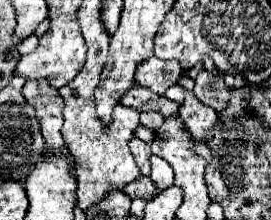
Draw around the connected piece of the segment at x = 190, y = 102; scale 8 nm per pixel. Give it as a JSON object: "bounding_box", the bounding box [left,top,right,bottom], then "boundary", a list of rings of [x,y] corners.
{"bounding_box":[179,91,219,143],"boundary":[[[187,91],[187,97],[185,101],[181,103],[179,107],[179,113],[181,113],[181,119],[187,123],[187,129],[191,131],[191,135],[195,137],[195,141],[199,143],[205,143],[205,137],[207,137],[207,131],[213,129],[219,121],[217,113],[211,109],[211,107],[205,107],[193,93]]]}

